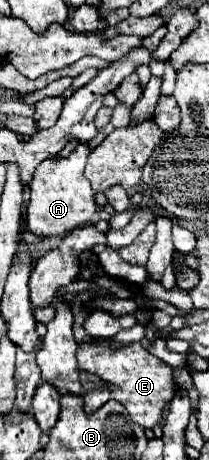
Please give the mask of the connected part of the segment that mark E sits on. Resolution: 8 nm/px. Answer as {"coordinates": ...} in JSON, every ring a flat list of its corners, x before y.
{"coordinates":[[95,337,95,339,83,341,79,345,77,363,79,363,79,369,93,373,107,383,117,385,117,391,97,389,97,391,87,393,85,395,85,411,93,413,105,401,117,399,119,403,125,405,131,419,137,425,141,425,143,429,153,429,159,423,163,405,169,403,177,391,177,385,173,383,173,369,167,363,163,363,161,359,157,359,155,355,151,355,147,349,143,349,141,343,131,343,131,345,123,347,123,345,113,343,111,339]]}

